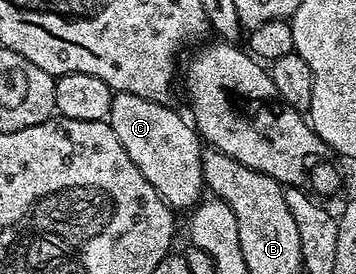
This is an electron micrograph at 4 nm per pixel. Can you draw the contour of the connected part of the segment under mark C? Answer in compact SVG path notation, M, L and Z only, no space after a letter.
M115 93L107 116L121 147L125 147L125 155L133 159L133 167L153 183L157 195L175 211L190 210L199 204L205 193L204 146L194 124L184 114L183 117L171 105L141 99L141 95L132 93Z

